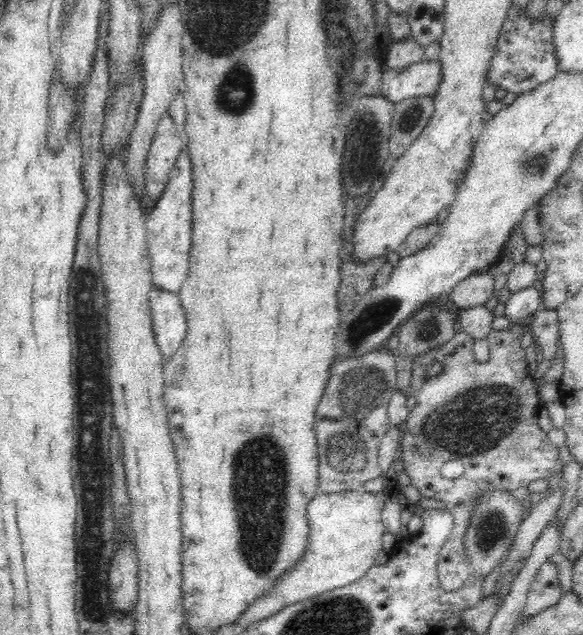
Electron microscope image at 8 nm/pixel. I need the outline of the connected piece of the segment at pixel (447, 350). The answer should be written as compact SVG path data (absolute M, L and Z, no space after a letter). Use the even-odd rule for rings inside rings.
M516 326L512 329L502 329L496 330L492 329L489 333L489 347L490 347L490 360L484 362L484 364L478 362L473 356L473 345L476 340L472 339L466 332L461 330L458 334L455 334L454 338L442 346L434 347L432 350L428 350L426 354L420 354L414 362L412 370L412 380L411 387L414 390L414 397L416 399L416 405L413 410L409 412L409 416L406 419L406 434L400 438L400 450L402 453L402 462L404 463L404 470L406 471L408 477L411 480L411 484L416 487L422 497L428 498L429 500L439 500L444 504L445 508L448 509L453 514L453 529L451 534L448 537L448 540L444 542L442 548L437 557L437 573L438 579L440 579L440 586L452 592L462 588L462 585L468 580L468 577L471 575L471 571L468 568L467 558L465 558L463 553L463 536L465 535L471 512L475 509L475 506L479 503L479 500L483 497L483 494L488 491L493 491L494 489L508 489L516 490L517 488L527 486L530 482L534 482L539 479L550 479L555 473L559 471L562 472L563 462L558 457L558 448L554 446L553 443L548 439L546 431L540 429L538 425L538 412L540 411L542 401L539 398L539 392L537 392L536 383L534 376L528 374L528 362L526 362L525 348L522 348L522 326ZM434 362L442 364L445 368L444 371L432 379L426 377L426 368L432 366ZM448 460L460 460L464 465L464 473L460 478L448 480L442 477L442 464L448 462Z

